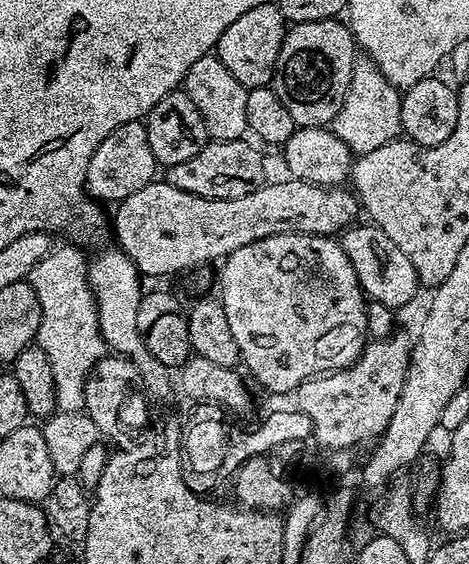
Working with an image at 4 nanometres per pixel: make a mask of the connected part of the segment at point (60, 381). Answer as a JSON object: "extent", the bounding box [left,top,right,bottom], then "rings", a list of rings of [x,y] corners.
{"extent":[27,245,105,412],"rings":[[[53,245],[34,268],[30,268],[27,281],[34,288],[42,308],[38,345],[50,356],[54,371],[54,396],[57,410],[74,412],[84,409],[84,384],[90,368],[105,357],[104,337],[98,328],[96,297],[88,283],[89,259],[79,250],[79,245]]]}

